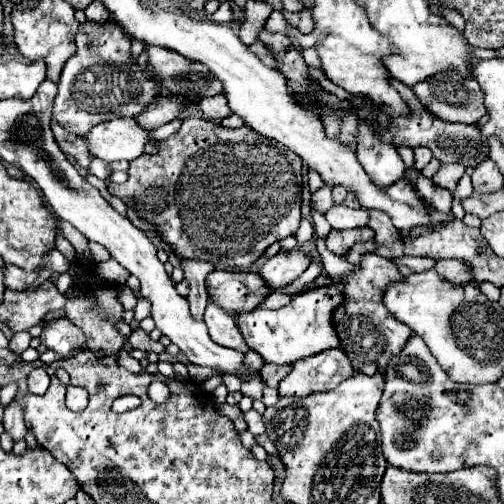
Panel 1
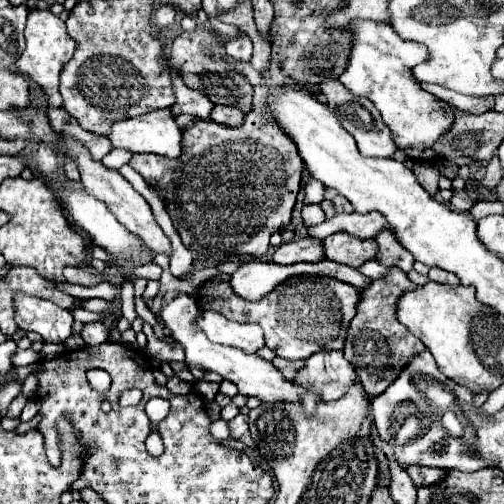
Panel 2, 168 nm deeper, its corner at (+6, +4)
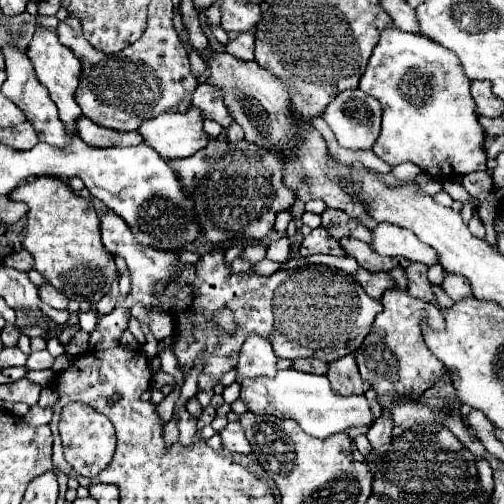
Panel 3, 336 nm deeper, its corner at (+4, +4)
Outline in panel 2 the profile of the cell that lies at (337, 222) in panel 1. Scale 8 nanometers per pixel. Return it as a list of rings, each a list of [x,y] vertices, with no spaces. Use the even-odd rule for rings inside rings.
[[[370,211],[370,213],[336,213],[332,219],[326,219],[324,223],[316,225],[316,227],[308,227],[308,233],[316,239],[326,239],[328,235],[336,233],[336,231],[346,231],[352,233],[360,239],[368,239],[368,237],[376,237],[378,231],[390,227],[384,219],[382,213],[378,211]]]

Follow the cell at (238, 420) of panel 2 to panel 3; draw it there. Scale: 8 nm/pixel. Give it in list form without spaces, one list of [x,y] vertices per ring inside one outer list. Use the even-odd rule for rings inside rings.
[[[238,421],[228,423],[220,431],[220,437],[222,437],[222,447],[228,449],[230,453],[250,453],[250,443],[246,441],[244,429],[240,427]]]

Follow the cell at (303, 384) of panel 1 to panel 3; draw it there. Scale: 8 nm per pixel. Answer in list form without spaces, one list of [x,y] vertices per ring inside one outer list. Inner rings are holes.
[[[346,355],[330,363],[326,377],[332,383],[332,389],[340,395],[362,395],[364,391],[370,389],[368,383],[364,383],[364,379],[360,377],[354,355]]]

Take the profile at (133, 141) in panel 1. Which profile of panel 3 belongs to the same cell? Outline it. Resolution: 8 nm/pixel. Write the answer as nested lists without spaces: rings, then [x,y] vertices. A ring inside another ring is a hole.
[[[192,107],[186,113],[166,113],[144,121],[138,131],[164,159],[184,159],[204,149],[210,141],[202,129],[202,123],[202,111]]]

